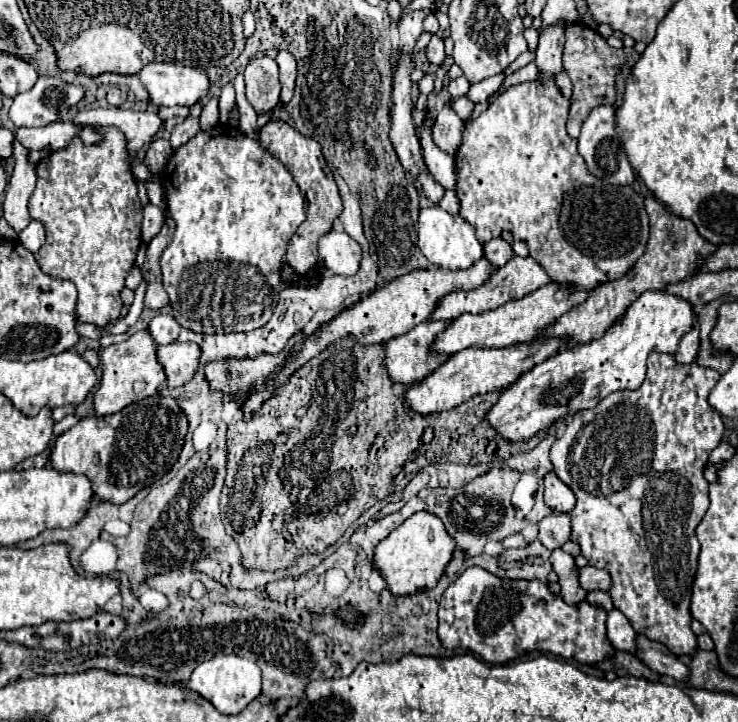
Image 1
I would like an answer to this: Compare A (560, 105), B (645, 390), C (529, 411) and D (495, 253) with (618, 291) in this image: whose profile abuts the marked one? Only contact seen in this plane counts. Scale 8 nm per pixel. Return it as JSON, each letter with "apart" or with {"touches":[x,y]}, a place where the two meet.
{"A":{"touches":[640,256]},"B":"apart","C":{"touches":[619,319]},"D":"apart"}

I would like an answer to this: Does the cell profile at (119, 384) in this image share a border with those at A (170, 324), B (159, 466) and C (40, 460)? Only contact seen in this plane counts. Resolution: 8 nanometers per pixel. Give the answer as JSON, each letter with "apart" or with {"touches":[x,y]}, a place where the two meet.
{"A":{"touches":[152,336]},"B":{"touches":[126,406]},"C":"apart"}

